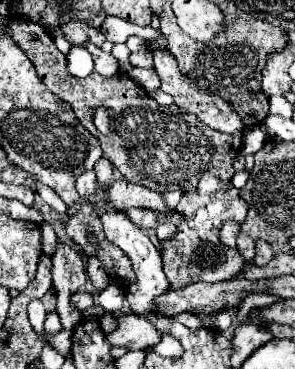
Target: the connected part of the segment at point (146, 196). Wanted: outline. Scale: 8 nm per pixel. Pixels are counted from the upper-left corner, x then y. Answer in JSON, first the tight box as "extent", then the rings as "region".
{"extent":[108,179,178,217],"region":[[[126,179],[112,181],[112,185],[108,187],[108,203],[114,209],[120,209],[120,211],[132,209],[132,207],[142,207],[142,209],[152,209],[152,211],[164,213],[168,217],[178,213],[176,209],[166,207],[166,203],[164,203],[160,193],[150,191],[150,189],[142,187],[142,185],[128,183]]]}

